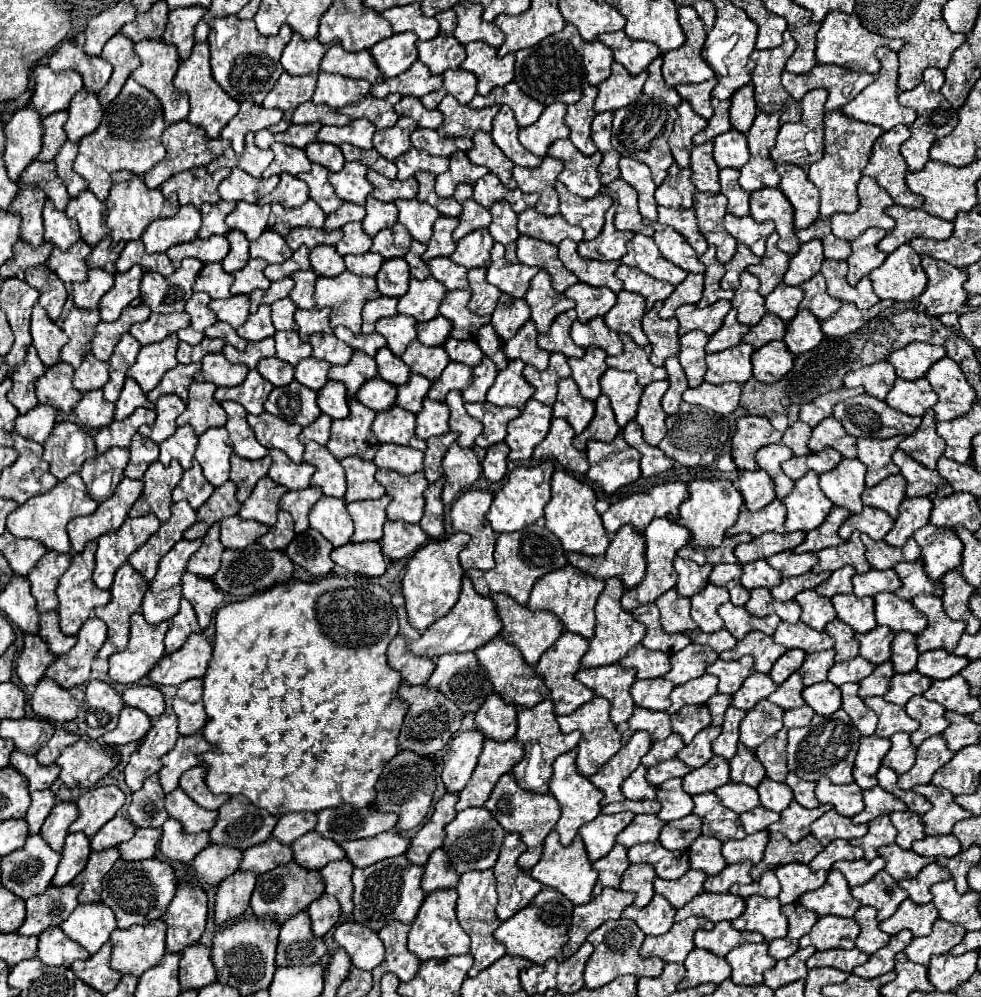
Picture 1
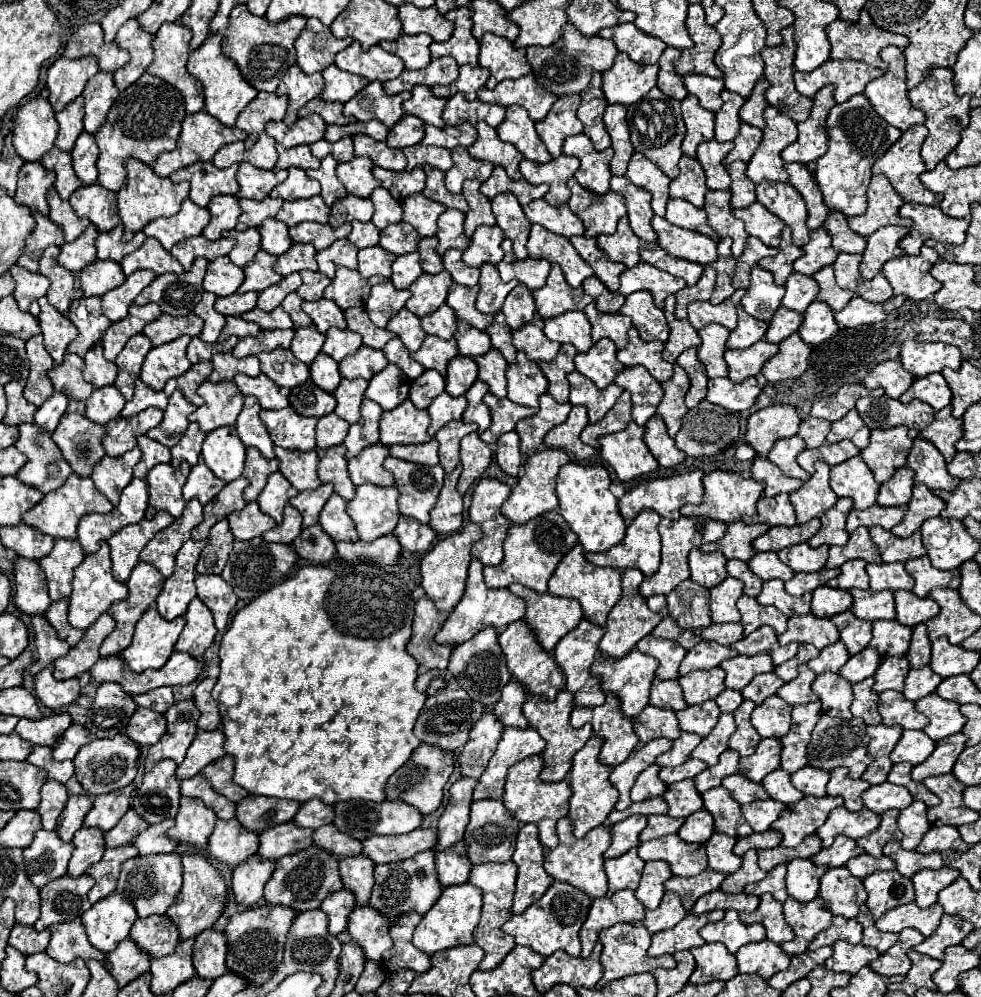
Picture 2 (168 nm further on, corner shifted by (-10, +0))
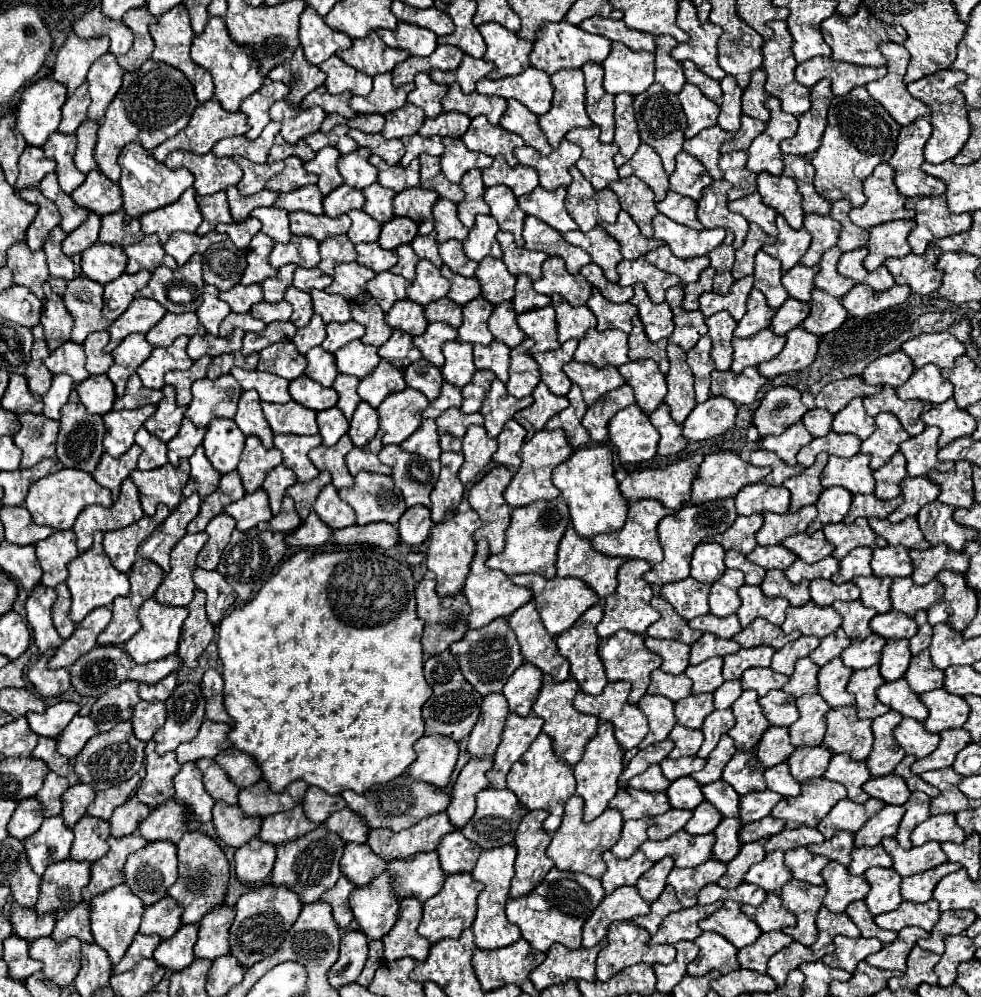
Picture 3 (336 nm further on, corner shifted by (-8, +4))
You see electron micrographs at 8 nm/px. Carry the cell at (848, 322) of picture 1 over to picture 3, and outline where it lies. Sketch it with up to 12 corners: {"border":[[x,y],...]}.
{"border":[[854,284],[842,298],[848,314],[864,318],[904,302],[910,288],[896,284],[884,292]]}

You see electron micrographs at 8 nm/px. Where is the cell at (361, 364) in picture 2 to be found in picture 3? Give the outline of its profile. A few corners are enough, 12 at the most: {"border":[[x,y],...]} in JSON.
{"border":[[348,342],[336,350],[338,372],[360,380],[380,362],[378,348]]}

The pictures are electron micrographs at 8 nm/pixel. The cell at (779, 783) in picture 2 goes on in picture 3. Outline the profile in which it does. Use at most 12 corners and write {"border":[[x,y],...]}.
{"border":[[788,764],[764,770],[766,786],[782,796],[800,794]]}

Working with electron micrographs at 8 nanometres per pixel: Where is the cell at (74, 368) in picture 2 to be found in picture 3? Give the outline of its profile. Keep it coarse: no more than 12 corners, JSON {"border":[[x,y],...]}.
{"border":[[64,342],[44,364],[52,374],[70,374],[76,384],[90,376],[84,346]]}

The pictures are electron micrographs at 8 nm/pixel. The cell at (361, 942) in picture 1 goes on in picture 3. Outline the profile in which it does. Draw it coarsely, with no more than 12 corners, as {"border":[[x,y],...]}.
{"border":[[388,872],[350,894],[352,912],[370,940],[390,932],[400,900]]}

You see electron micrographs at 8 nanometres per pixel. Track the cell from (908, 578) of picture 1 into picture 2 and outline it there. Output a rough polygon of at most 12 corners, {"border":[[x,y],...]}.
{"border":[[928,556],[908,560],[912,592],[926,598],[934,588],[960,586],[960,572],[936,570]]}

